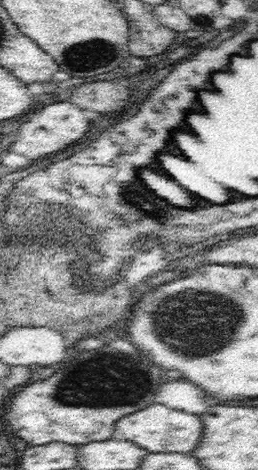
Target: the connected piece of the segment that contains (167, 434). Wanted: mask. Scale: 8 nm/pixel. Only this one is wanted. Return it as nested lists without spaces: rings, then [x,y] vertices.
[[[164,404],[149,405],[134,415],[126,415],[116,423],[117,436],[126,441],[136,443],[138,447],[150,453],[190,453],[196,443],[200,441],[203,425],[199,415],[184,412],[184,410],[170,409]]]

